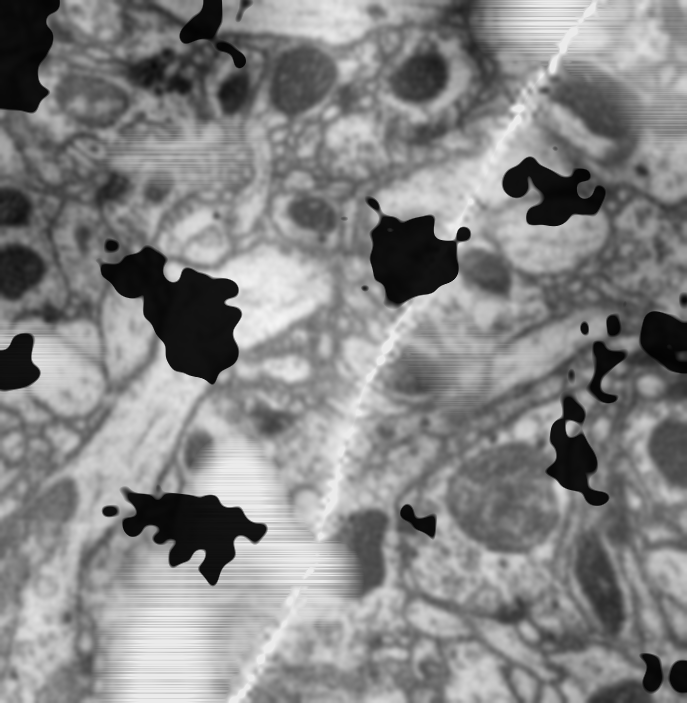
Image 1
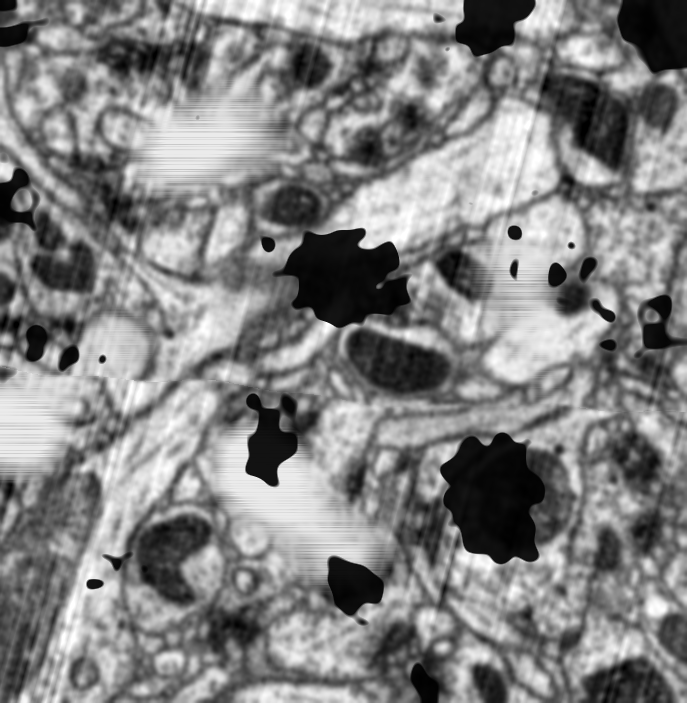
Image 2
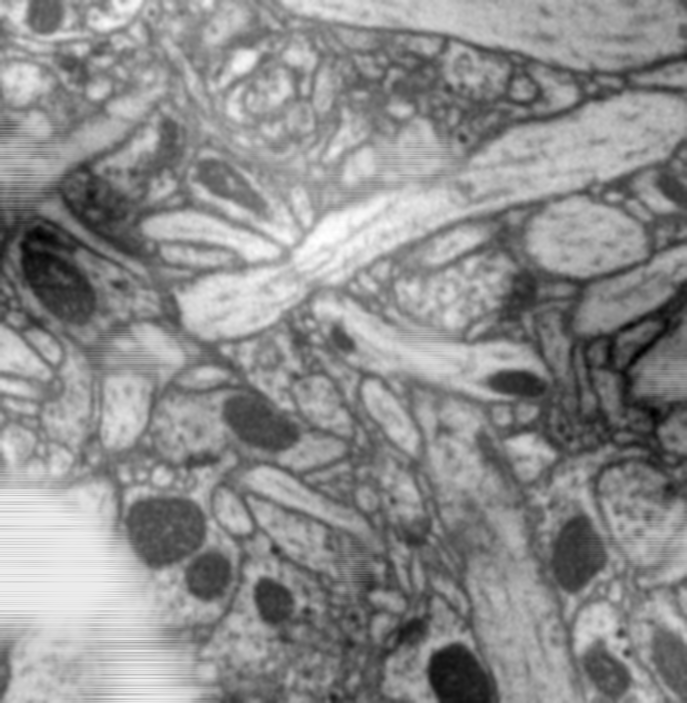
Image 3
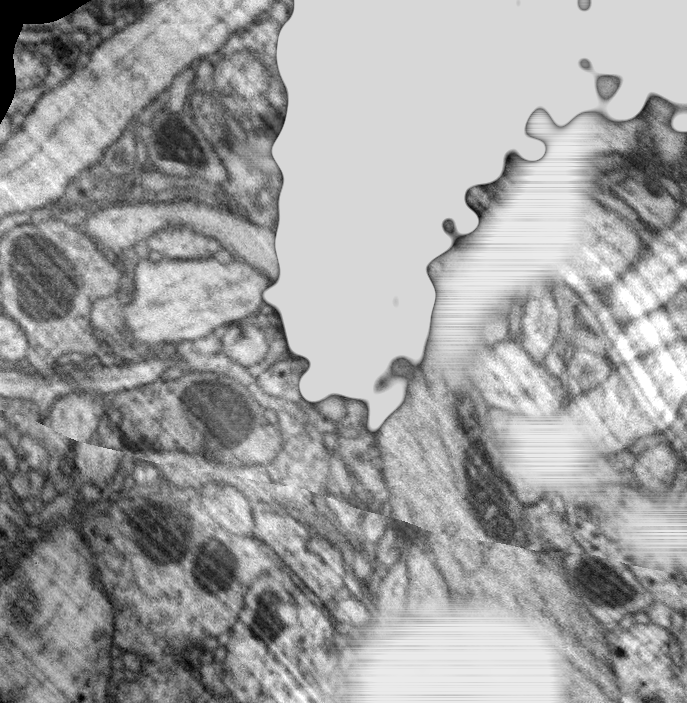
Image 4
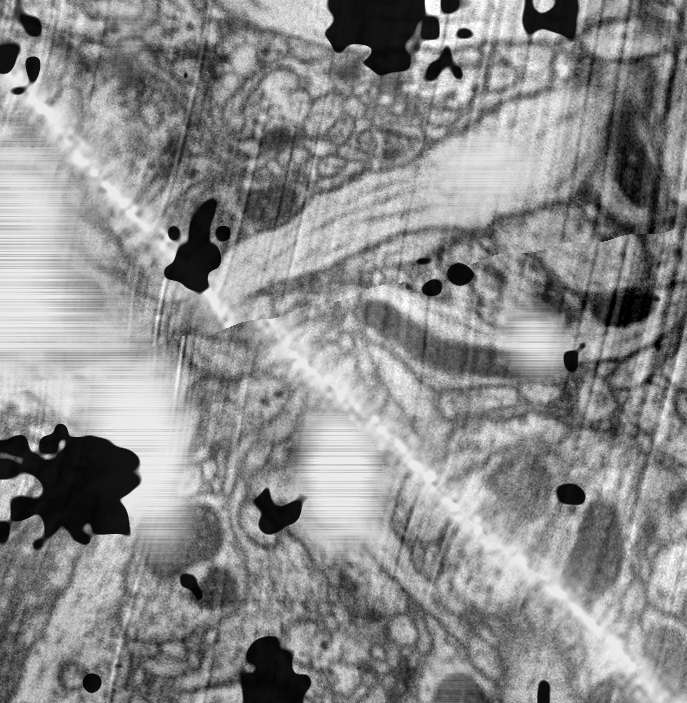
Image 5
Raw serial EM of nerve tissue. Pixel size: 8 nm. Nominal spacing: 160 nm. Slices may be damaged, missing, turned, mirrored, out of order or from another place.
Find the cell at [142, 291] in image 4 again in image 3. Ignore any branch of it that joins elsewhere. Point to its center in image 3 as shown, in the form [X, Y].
[636, 129]

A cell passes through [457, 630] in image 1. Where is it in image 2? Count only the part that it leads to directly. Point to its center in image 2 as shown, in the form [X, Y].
[429, 622]

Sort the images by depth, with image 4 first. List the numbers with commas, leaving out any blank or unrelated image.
4, 3, 5, 2, 1

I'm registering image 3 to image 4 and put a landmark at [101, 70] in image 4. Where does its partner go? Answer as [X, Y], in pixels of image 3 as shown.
[112, 90]

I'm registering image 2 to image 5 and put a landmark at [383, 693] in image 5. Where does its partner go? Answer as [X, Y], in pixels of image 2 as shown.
[387, 680]

